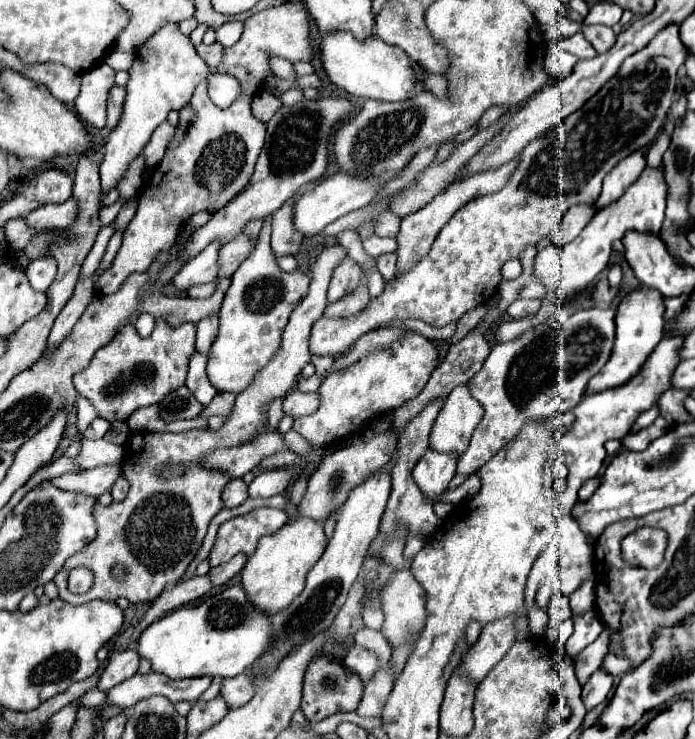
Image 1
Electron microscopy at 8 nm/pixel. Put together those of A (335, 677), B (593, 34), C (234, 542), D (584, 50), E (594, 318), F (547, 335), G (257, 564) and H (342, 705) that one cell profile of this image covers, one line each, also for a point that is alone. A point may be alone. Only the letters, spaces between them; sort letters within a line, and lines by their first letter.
A H
B
C
D
E F
G

